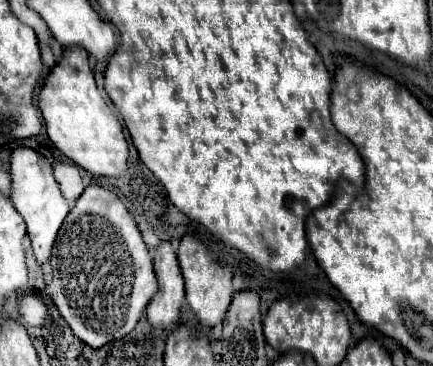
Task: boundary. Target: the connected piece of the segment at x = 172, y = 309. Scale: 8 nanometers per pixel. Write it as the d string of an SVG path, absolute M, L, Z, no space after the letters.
M168 241L160 243L156 249L154 271L160 291L150 301L150 307L146 307L148 321L154 329L174 331L180 321L180 307L184 301L184 281L176 261L176 253Z

